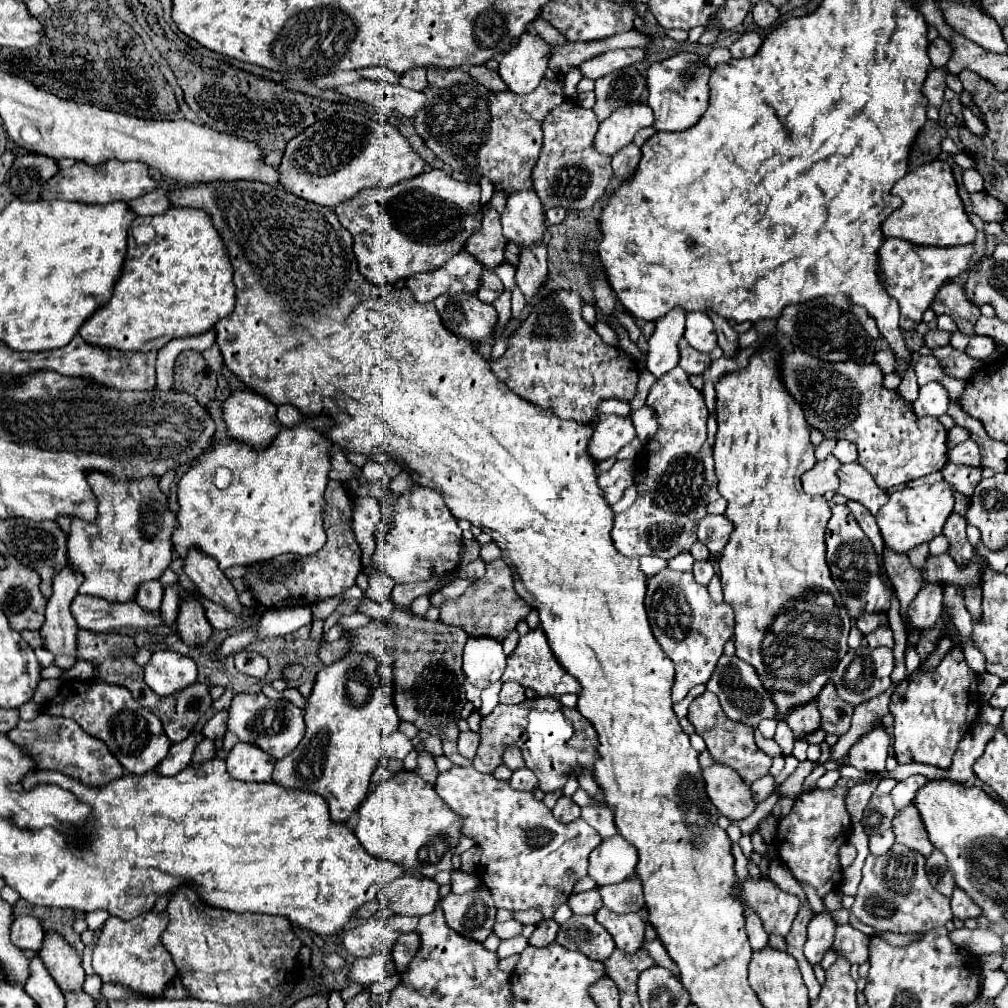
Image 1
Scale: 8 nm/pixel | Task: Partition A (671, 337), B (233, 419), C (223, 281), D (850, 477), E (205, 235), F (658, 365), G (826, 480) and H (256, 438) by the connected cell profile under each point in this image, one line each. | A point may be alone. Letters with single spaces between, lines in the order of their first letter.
A F
B H
C E
D
G

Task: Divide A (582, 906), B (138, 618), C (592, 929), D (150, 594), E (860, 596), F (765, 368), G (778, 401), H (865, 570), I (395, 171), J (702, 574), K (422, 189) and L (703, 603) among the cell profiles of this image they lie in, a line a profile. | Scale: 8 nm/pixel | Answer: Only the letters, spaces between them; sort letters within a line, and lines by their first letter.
A
B
C
D
E H
F G
I
J
K
L

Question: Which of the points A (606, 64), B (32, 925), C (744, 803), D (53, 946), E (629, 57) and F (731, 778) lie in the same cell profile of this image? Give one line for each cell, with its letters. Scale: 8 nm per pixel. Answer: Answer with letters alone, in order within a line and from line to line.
A E
B
C F
D

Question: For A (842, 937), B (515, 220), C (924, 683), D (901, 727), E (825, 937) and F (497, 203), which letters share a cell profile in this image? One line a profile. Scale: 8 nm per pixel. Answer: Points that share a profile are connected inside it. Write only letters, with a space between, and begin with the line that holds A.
A
B
C D
E
F

